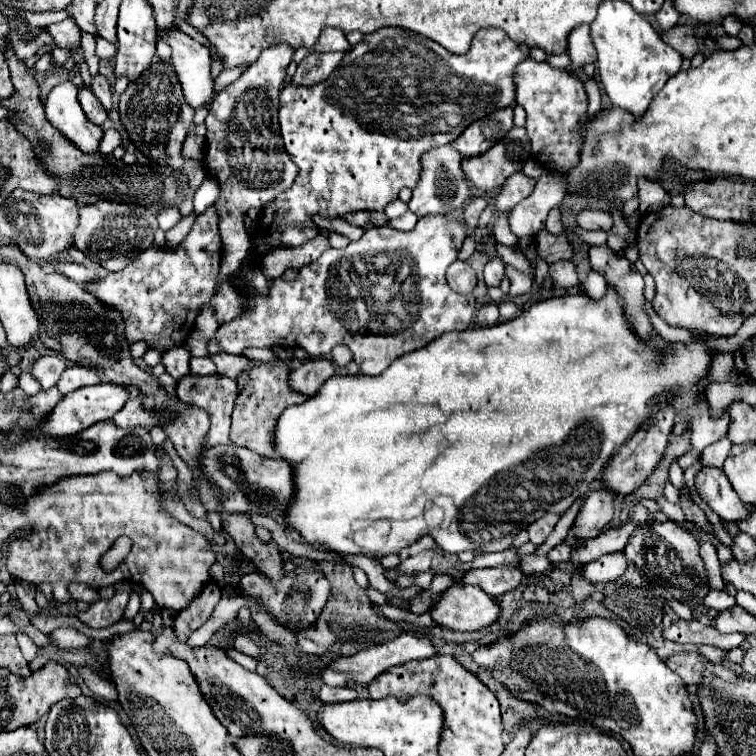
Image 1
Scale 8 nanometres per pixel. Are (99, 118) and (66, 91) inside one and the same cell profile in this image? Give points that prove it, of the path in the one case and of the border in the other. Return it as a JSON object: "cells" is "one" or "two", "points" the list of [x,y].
{"cells":"two","points":[[80,87],[80,90],[78,91],[78,101],[81,105],[81,108],[83,109],[83,112],[85,112],[86,117],[93,124],[101,125]]}

